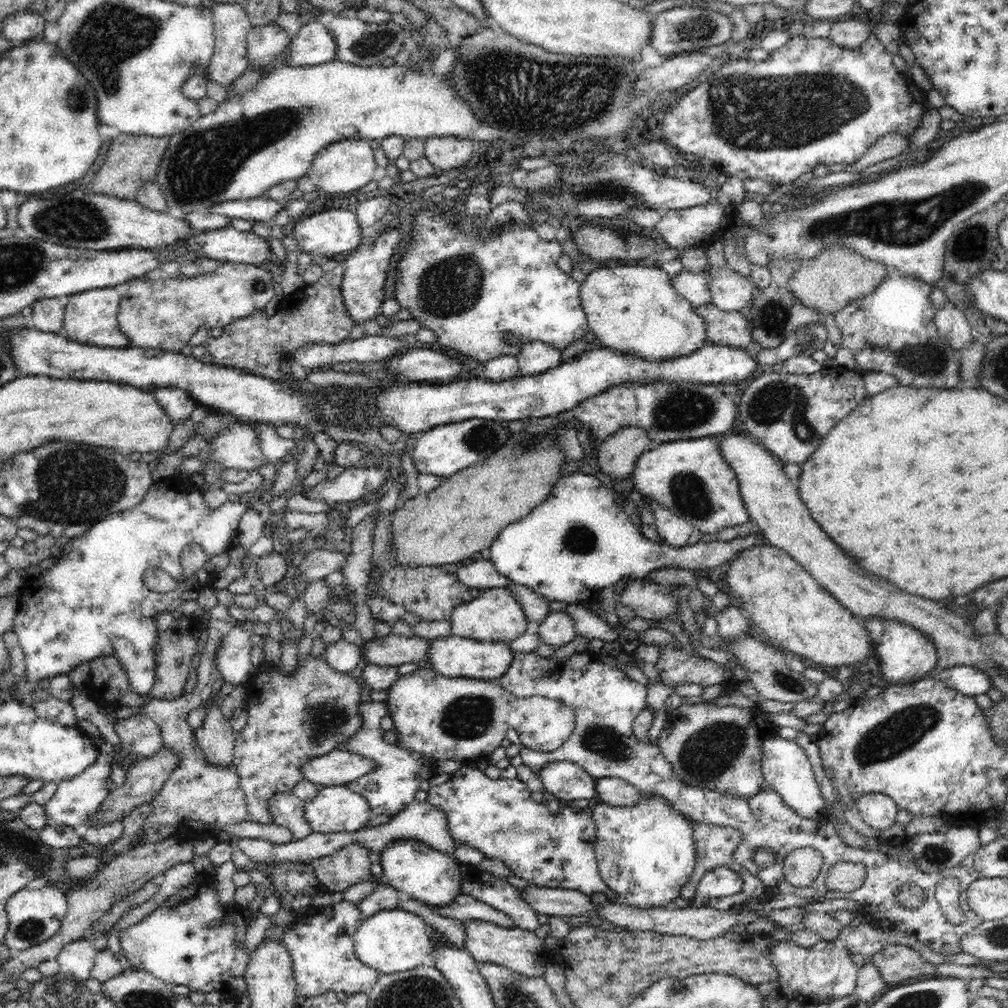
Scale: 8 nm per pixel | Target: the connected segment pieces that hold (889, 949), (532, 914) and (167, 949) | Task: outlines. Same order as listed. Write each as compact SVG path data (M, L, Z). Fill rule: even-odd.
M896 943L887 944L870 961L878 966L887 987L900 985L918 976L938 976L934 964L926 961L918 951Z
M460 865L460 868L462 893L505 912L516 927L529 931L535 931L539 927L538 914L522 899L520 889L504 884L498 877L480 870L478 866Z
M196 874L192 882L166 898L146 918L120 932L123 954L132 968L146 971L167 985L182 984L204 994L218 991L225 1002L238 1004L247 995L244 970L250 954L244 948L234 948L232 910L218 906L215 876ZM212 920L219 921L220 928L212 927Z

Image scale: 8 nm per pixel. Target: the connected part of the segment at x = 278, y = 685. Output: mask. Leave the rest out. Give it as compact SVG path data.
M307 656L303 666L297 664L293 672L283 672L280 661L266 663L245 686L246 701L249 705L247 724L240 734L236 734L234 746L234 766L238 771L238 784L246 794L246 810L250 821L260 824L273 822L269 802L274 796L292 793L297 782L304 781L302 768L313 758L322 757L331 750L342 748L362 730L361 711L359 710L362 685L347 673L340 673L326 665L324 656Z

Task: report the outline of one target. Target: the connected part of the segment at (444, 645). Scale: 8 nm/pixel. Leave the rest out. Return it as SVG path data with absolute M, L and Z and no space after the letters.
M448 636L432 641L428 658L438 675L447 678L472 678L478 680L494 680L502 678L514 662L514 652L508 644L502 642L476 641L468 638Z

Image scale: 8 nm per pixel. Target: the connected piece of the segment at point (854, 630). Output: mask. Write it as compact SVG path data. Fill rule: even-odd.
M768 544L750 546L729 560L726 580L727 591L737 598L740 610L744 610L745 616L756 628L758 635L773 645L784 646L786 650L805 660L812 660L822 667L862 667L872 656L874 657L874 642L859 619L818 584L816 579L785 550Z

